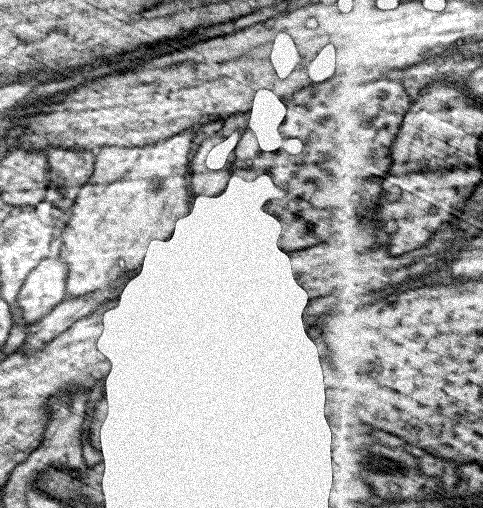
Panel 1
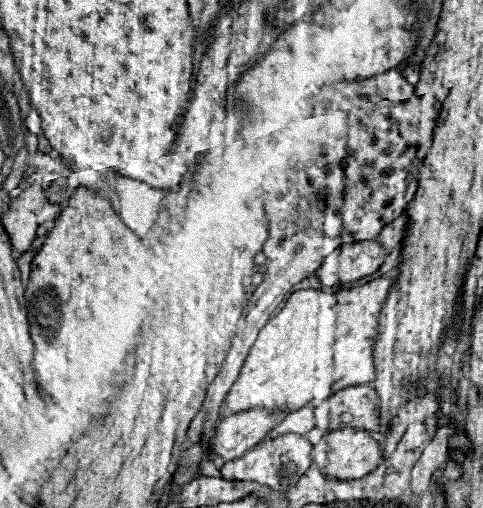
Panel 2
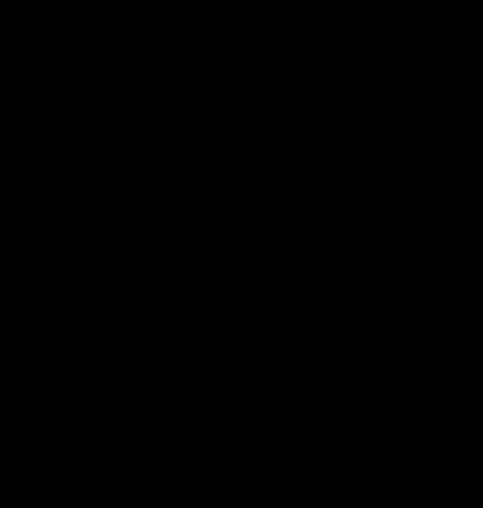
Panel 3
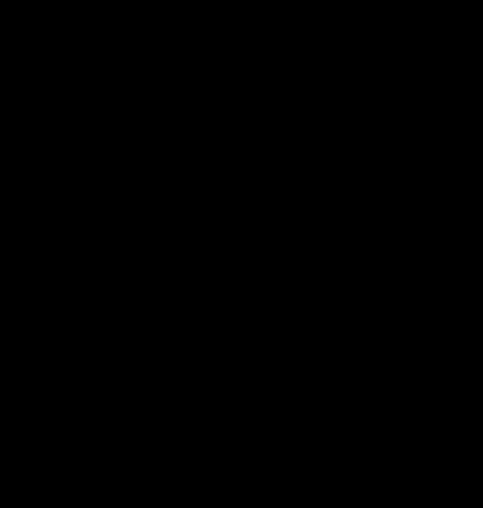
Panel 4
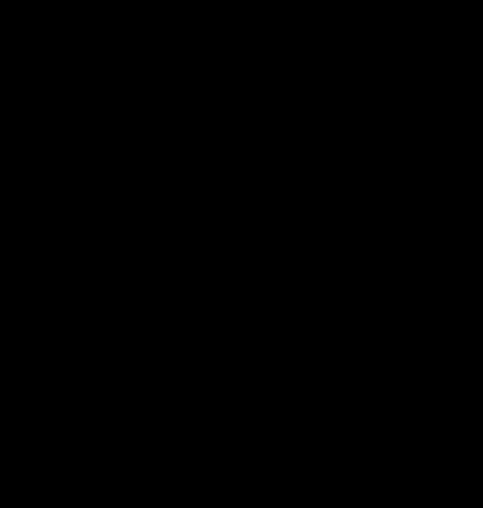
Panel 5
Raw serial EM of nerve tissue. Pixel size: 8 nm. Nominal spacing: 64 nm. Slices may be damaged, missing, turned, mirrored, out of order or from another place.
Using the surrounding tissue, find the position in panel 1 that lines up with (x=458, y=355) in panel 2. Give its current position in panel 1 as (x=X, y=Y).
(x=120, y=57)

